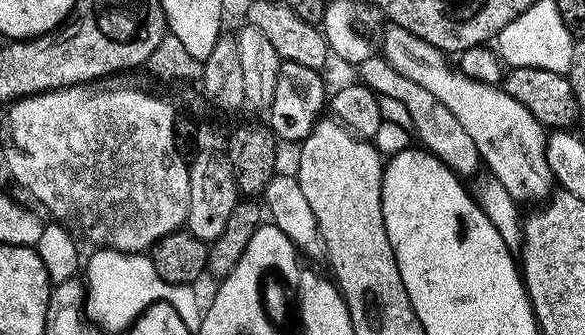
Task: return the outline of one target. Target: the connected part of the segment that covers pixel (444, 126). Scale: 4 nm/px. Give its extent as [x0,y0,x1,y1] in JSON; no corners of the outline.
[355,55,479,175]

